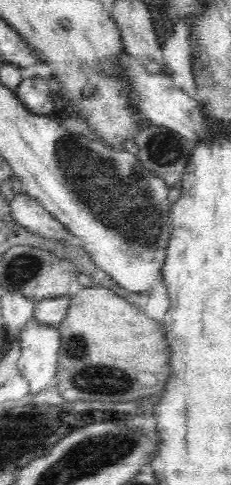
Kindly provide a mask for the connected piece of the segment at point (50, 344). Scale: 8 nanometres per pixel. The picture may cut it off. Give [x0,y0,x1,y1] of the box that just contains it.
[17,317,60,395]

